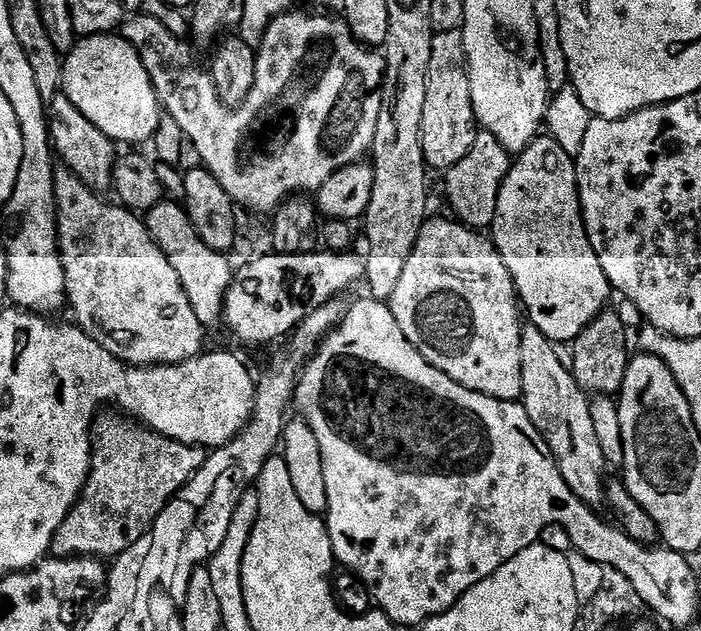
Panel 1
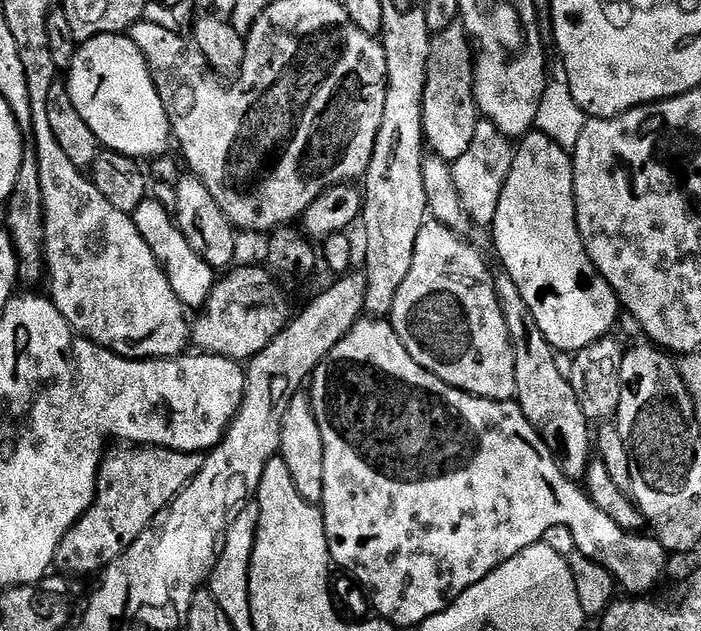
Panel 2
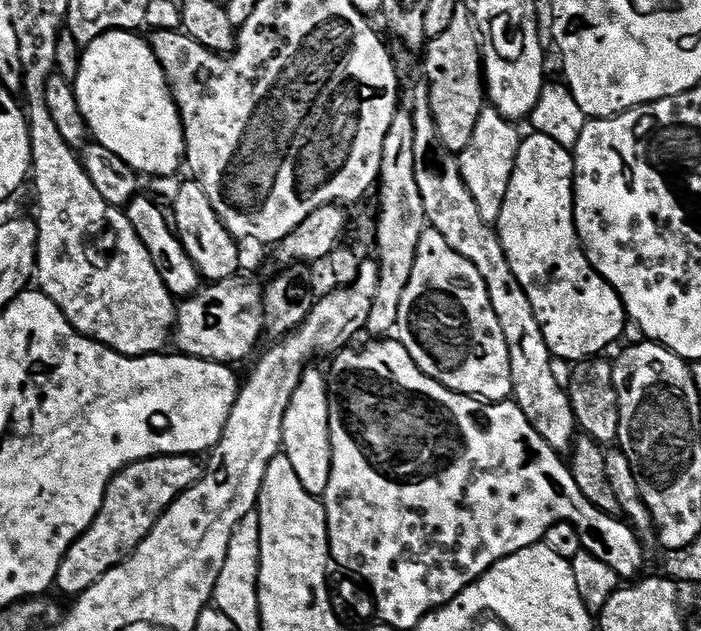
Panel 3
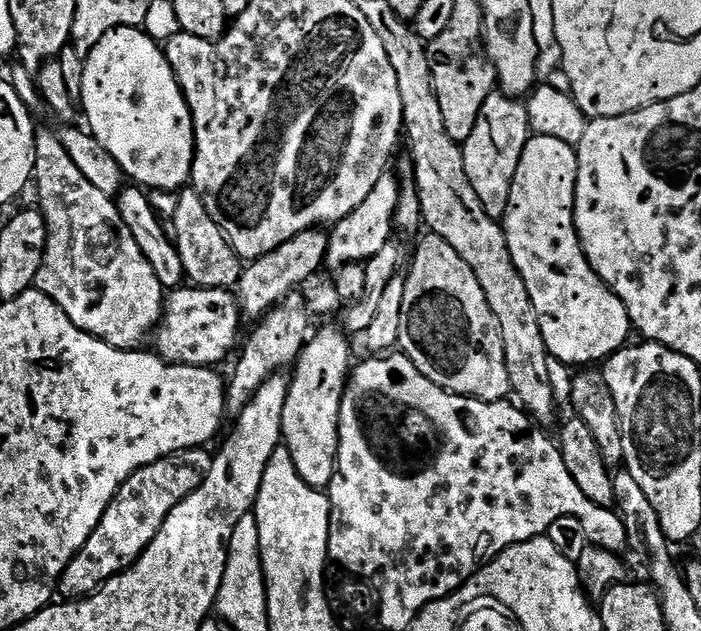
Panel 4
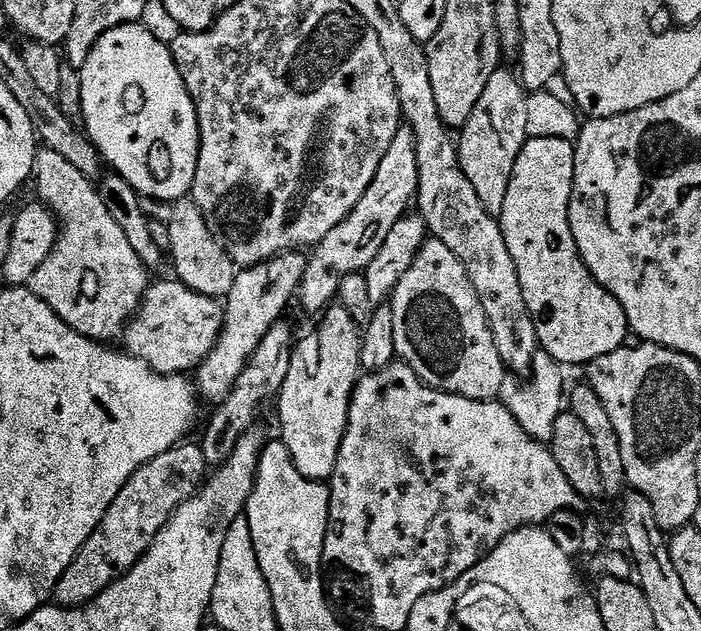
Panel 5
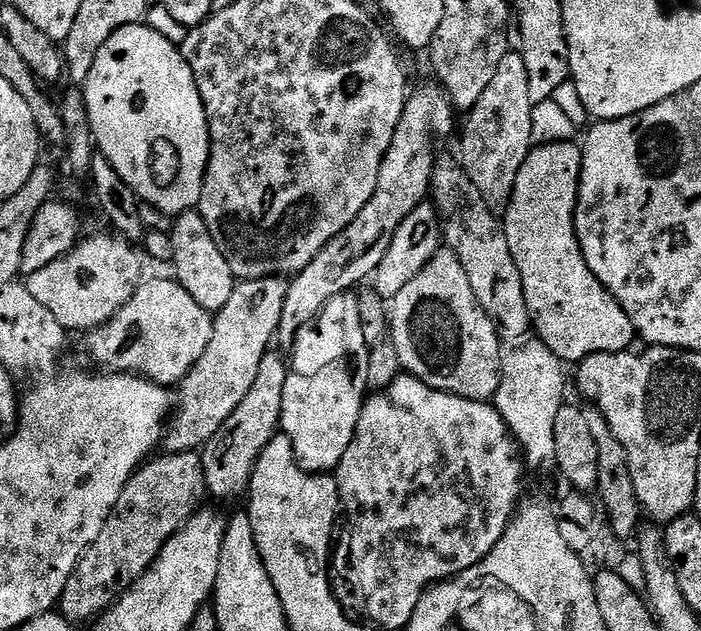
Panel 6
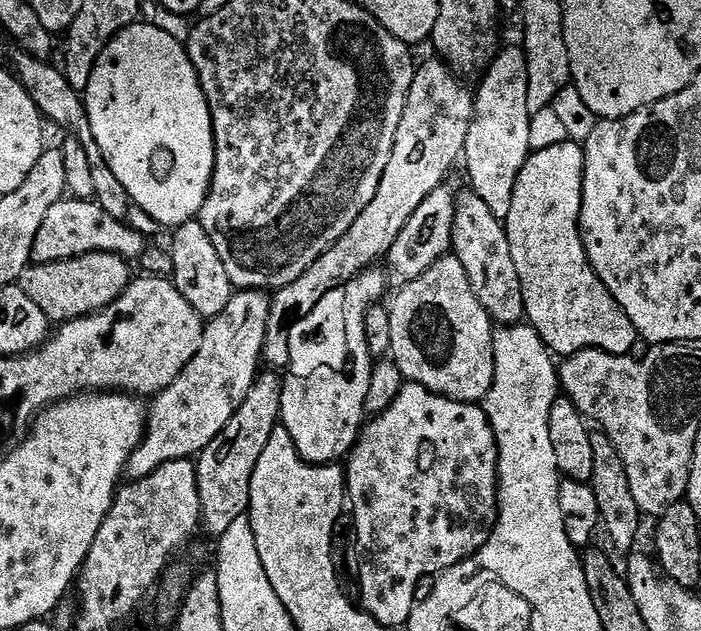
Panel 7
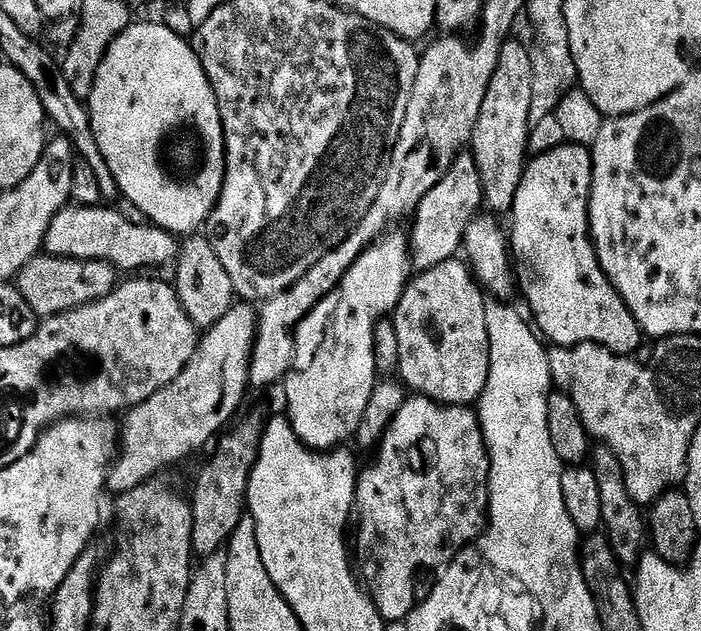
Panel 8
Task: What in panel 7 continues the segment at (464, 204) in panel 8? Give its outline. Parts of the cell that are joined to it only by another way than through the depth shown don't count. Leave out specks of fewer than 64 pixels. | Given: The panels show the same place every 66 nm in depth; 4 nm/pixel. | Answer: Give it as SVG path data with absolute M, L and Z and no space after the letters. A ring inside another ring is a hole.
M448 186L436 188L414 210L414 215L410 217L410 222L402 226L402 234L394 242L394 246L386 257L387 271L390 273L390 280L393 285L403 286L426 274L434 262L438 262L443 256L449 255L452 250L452 231L456 225L456 197L455 191L451 192Z

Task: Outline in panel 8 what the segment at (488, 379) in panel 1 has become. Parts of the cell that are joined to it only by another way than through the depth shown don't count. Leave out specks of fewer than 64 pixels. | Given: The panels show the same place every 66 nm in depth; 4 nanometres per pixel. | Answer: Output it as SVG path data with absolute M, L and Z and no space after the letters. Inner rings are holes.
M460 258L447 260L421 272L409 283L396 307L394 323L398 330L400 355L398 376L413 393L441 406L472 406L479 401L490 374L490 334L486 330L485 299L485 293L472 275L472 269Z

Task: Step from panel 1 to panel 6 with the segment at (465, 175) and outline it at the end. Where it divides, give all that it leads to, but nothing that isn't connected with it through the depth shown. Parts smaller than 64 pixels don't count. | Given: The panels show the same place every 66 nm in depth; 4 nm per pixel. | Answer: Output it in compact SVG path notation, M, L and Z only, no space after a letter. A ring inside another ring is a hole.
M509 50L498 62L498 71L490 86L482 93L482 98L467 113L468 121L464 124L464 137L460 140L458 159L463 164L466 174L478 186L478 194L490 206L495 216L503 217L508 212L510 198L514 194L514 182L518 182L518 170L522 170L522 162L526 162L529 152L534 145L530 134L530 118L532 117L532 103L530 102L530 85L526 79L526 62L520 57L519 51Z

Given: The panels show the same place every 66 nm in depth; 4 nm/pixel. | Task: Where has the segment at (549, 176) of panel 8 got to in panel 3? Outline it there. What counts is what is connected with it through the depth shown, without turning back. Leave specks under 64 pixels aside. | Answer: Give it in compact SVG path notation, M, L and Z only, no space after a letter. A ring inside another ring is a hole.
M532 132L525 135L520 141L518 158L514 162L514 174L510 178L510 190L506 190L506 202L502 202L502 214L496 219L494 225L496 231L500 234L502 250L510 262L510 270L514 270L514 278L518 278L518 282L522 282L522 290L526 290L526 298L530 298L530 306L534 306L534 318L538 318L538 326L542 326L542 338L546 338L546 346L553 356L569 362L591 360L607 353L604 351L623 334L624 324L626 325L624 303L620 301L619 294L612 289L610 282L606 282L602 278L602 274L598 274L598 270L594 270L594 266L588 261L588 255L584 252L584 245L580 243L580 236L576 232L576 215L574 214L575 179L576 162L573 153L569 149L558 146L558 142L554 142L554 138L546 138L546 134Z

